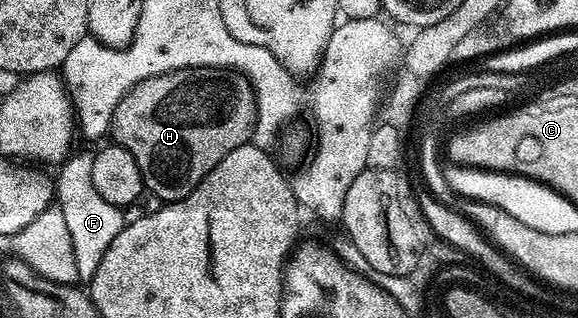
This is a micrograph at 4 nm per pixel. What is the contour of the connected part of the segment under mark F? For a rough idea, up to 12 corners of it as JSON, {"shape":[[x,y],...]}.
{"shape":[[93,150],[57,170],[77,275],[88,283],[126,224],[92,184]]}

